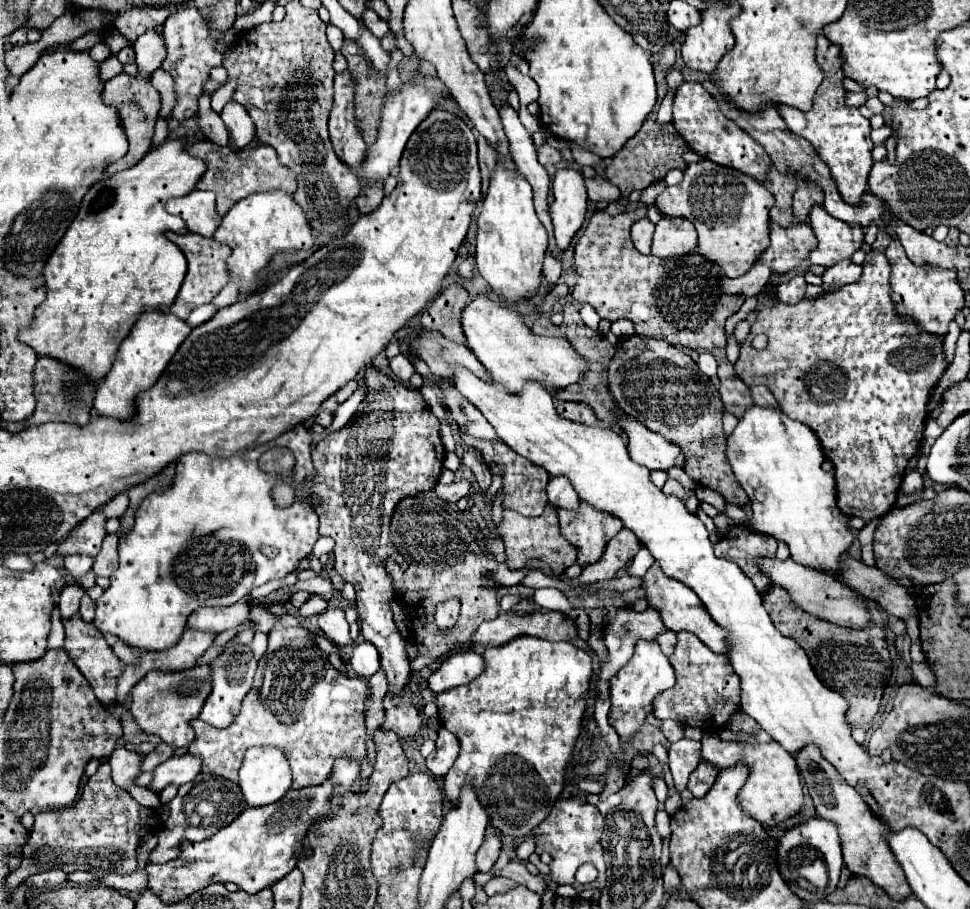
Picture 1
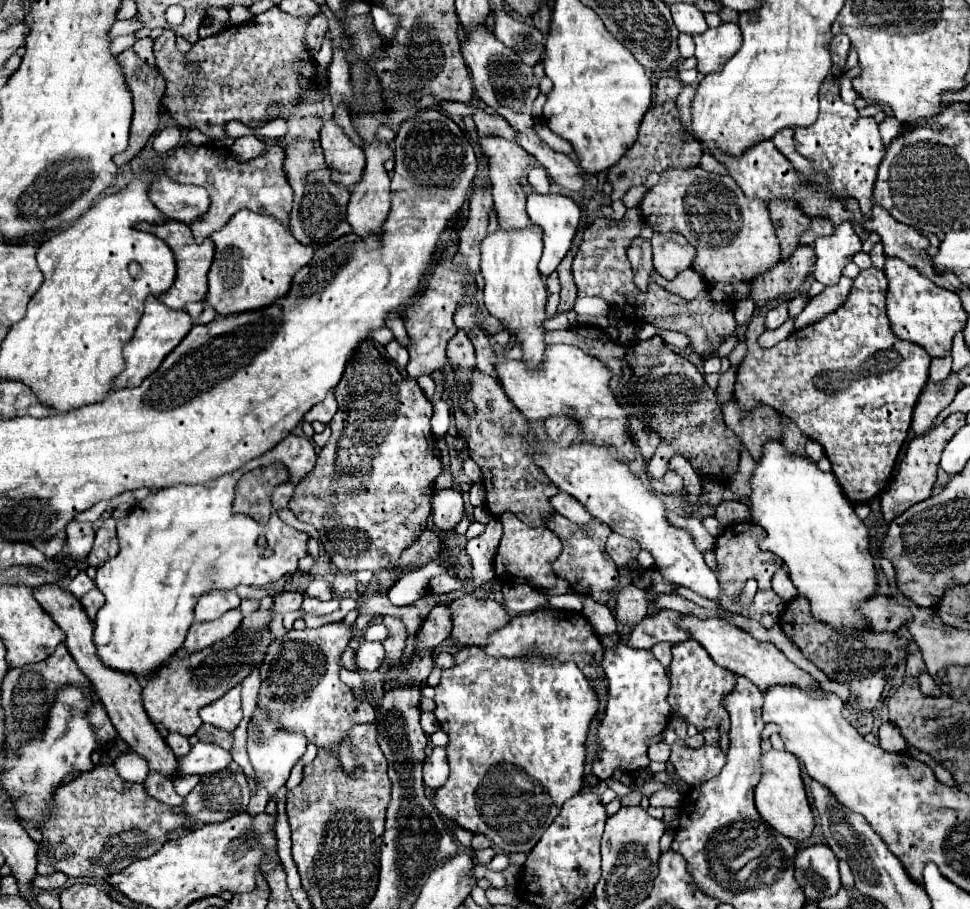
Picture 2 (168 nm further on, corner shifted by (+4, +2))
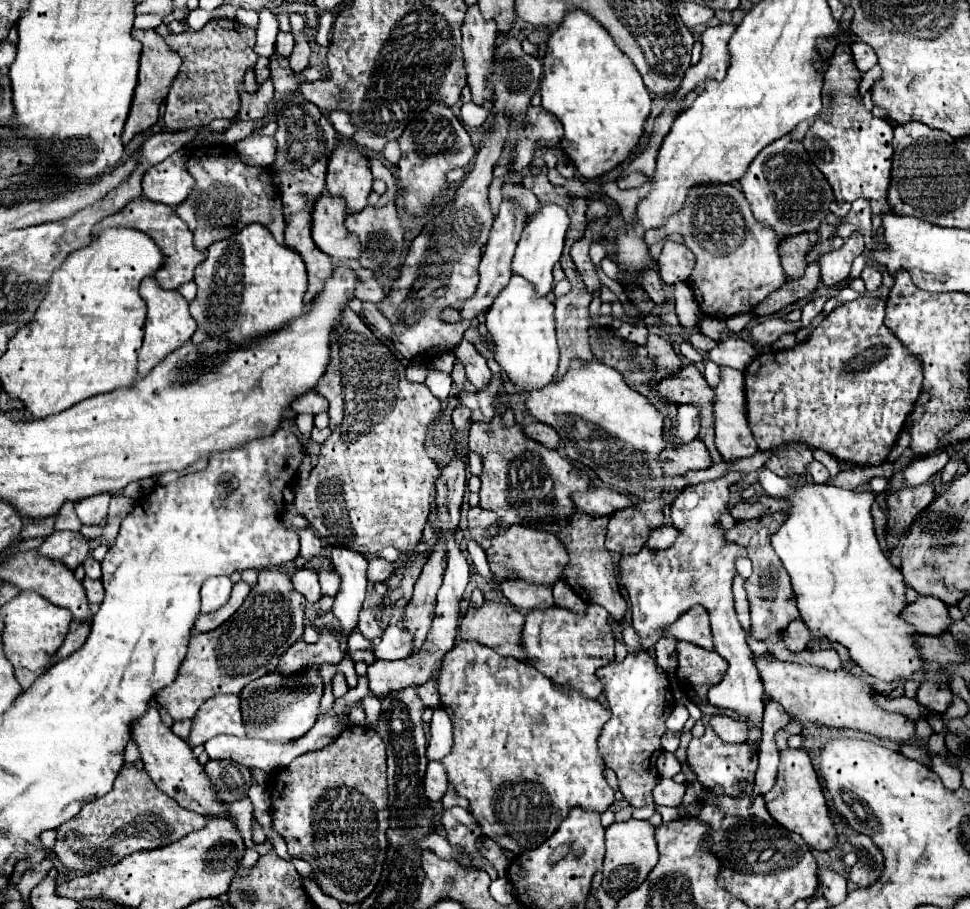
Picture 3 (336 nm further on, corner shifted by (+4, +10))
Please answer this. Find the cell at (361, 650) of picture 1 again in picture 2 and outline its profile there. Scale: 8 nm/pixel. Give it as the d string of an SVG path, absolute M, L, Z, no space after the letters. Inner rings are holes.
M362 642L356 652L356 662L360 670L374 672L384 664L384 648L380 642Z

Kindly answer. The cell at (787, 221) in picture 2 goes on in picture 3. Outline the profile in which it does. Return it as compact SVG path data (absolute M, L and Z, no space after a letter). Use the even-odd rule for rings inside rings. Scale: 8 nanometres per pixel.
M804 232L798 236L786 236L786 240L780 242L780 262L788 278L802 276L806 268L804 254L814 246L818 240L818 232Z

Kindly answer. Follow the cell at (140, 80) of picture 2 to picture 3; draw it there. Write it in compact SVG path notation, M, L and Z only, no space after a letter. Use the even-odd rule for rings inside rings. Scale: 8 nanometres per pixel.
M132 30L132 36L142 42L142 56L140 56L140 70L138 70L138 86L134 92L134 100L132 100L132 108L130 108L130 116L126 120L124 132L122 132L122 142L128 144L136 134L148 130L150 126L156 124L158 120L158 110L162 100L168 94L168 88L172 84L172 80L176 78L178 70L180 70L180 56L170 50L164 42L164 38L160 38L154 30Z

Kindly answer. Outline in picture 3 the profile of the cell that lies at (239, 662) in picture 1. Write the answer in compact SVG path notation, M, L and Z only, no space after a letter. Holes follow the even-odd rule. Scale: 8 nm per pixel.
M212 696L206 700L192 720L192 736L188 744L204 744L208 738L218 734L246 736L240 716L240 696Z

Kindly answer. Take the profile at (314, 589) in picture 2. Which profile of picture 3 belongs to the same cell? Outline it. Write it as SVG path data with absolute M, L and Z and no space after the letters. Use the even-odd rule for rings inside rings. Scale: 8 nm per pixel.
M322 570L322 572L318 572L318 578L320 578L322 594L324 594L324 596L336 596L338 586L340 586L340 576L338 576L334 570L330 570L330 572Z

